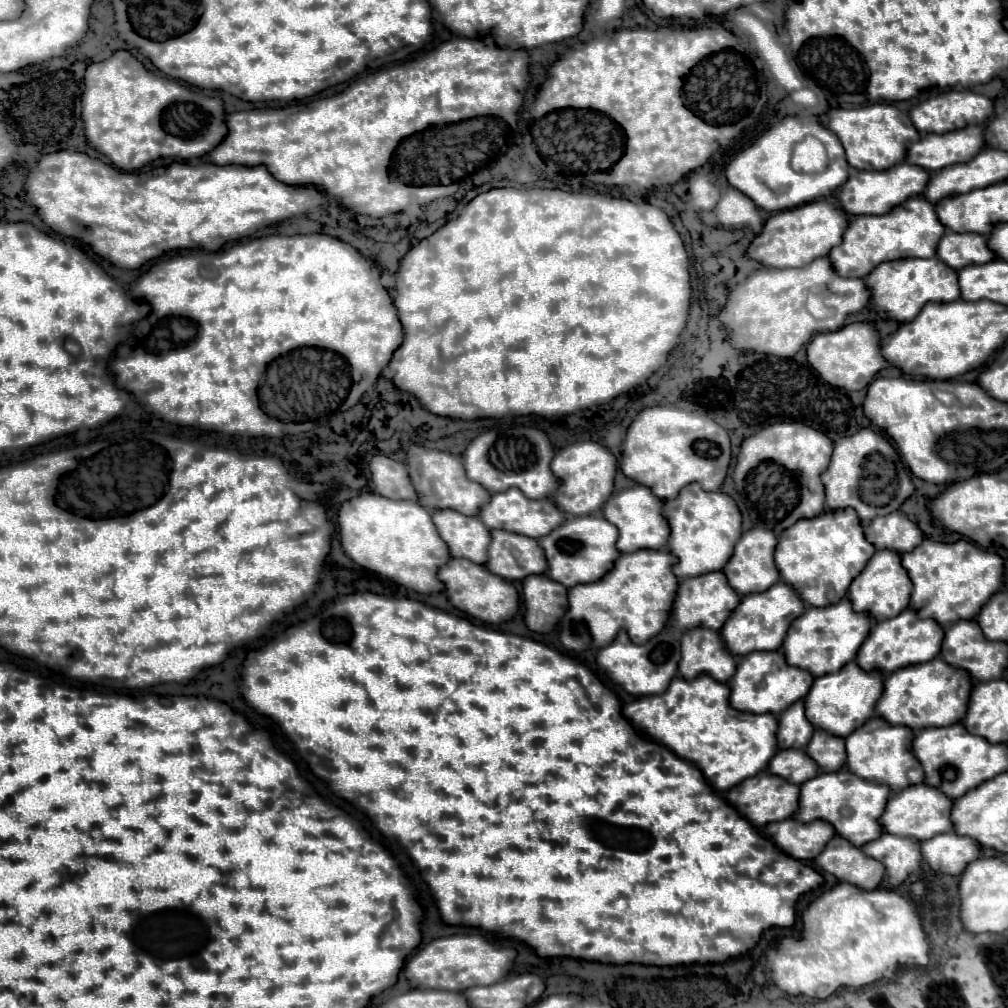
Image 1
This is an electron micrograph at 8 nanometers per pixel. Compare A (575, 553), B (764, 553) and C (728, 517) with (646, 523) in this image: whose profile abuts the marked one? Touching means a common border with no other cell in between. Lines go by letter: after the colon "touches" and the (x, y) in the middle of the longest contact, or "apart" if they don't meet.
A: touches (614, 527)
B: apart
C: touches (666, 523)

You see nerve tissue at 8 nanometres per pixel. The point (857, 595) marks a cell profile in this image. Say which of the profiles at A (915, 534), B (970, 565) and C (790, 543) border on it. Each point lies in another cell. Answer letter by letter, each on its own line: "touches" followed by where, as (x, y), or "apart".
A: touches (889, 550)
B: touches (909, 579)
C: touches (859, 573)

